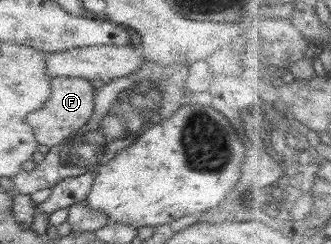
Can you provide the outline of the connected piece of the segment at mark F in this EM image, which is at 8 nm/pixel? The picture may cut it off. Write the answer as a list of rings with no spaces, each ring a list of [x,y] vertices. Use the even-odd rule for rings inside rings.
[[[60,76],[51,78],[51,94],[49,100],[39,110],[28,114],[28,125],[34,129],[36,142],[44,150],[58,146],[68,137],[88,123],[92,111],[95,110],[95,91],[90,80],[78,77]],[[56,81],[56,85],[54,85]]]

